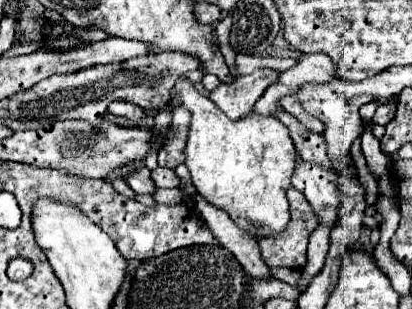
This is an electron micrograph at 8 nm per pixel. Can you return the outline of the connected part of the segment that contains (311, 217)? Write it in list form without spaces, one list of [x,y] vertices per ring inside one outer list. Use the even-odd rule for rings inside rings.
[[[293,186],[287,190],[291,222],[281,234],[261,236],[259,250],[261,258],[269,268],[291,268],[299,270],[307,266],[307,242],[311,232],[319,226],[319,218],[313,212],[307,198]]]

